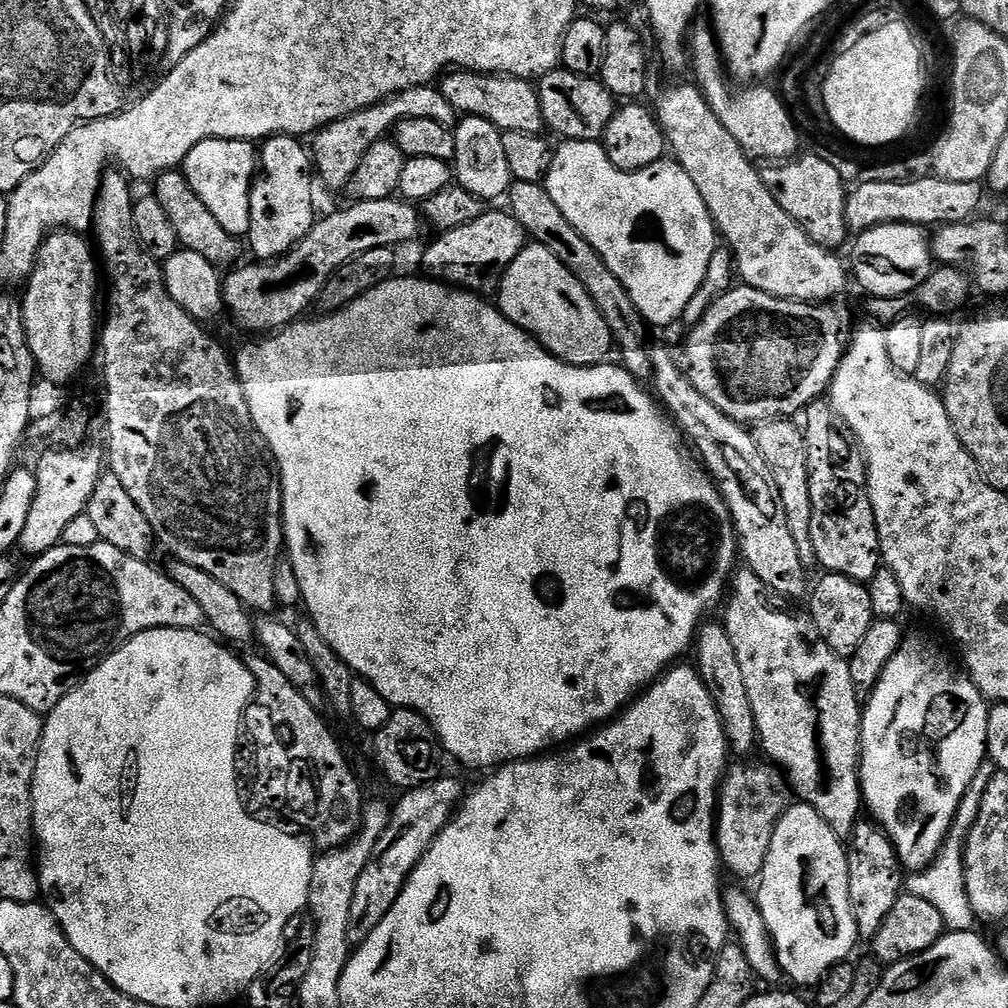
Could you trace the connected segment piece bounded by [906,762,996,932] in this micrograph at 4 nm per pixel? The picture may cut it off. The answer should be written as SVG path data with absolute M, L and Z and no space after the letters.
M986 762L980 768L979 774L975 776L974 782L971 783L970 790L964 796L963 802L959 804L952 827L947 836L944 837L944 845L940 847L940 853L936 855L936 859L927 868L911 873L906 880L907 895L922 898L925 902L930 902L930 906L937 908L938 914L942 914L942 922L948 932L970 932L978 924L974 910L970 906L970 894L966 894L964 851L970 830L973 828L974 822L977 821L978 811L981 810L986 787L989 786L995 773L995 765L990 762Z

